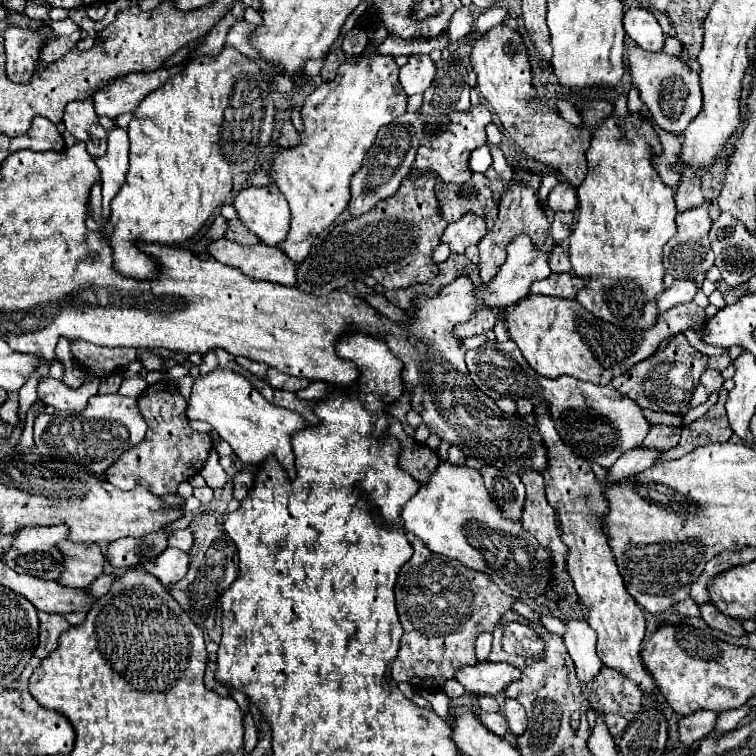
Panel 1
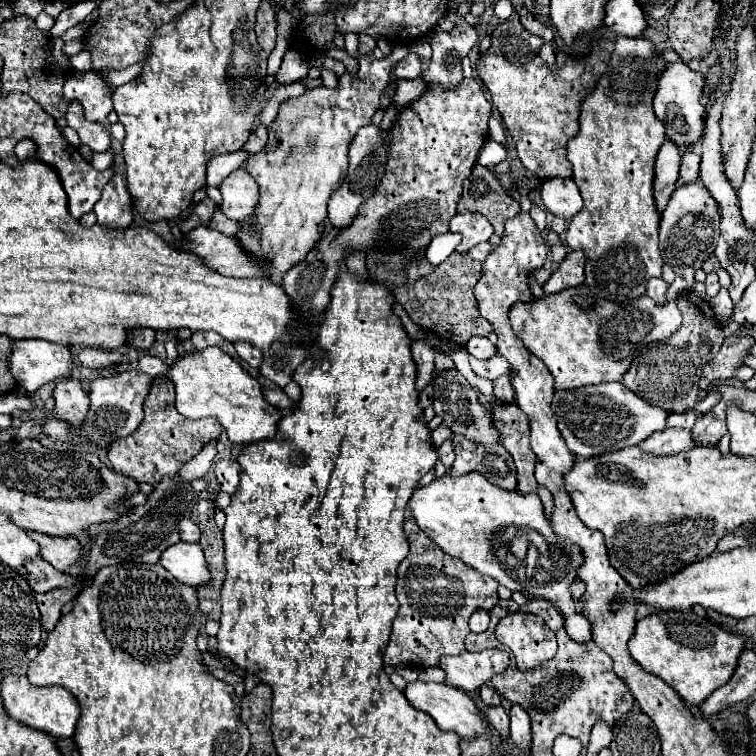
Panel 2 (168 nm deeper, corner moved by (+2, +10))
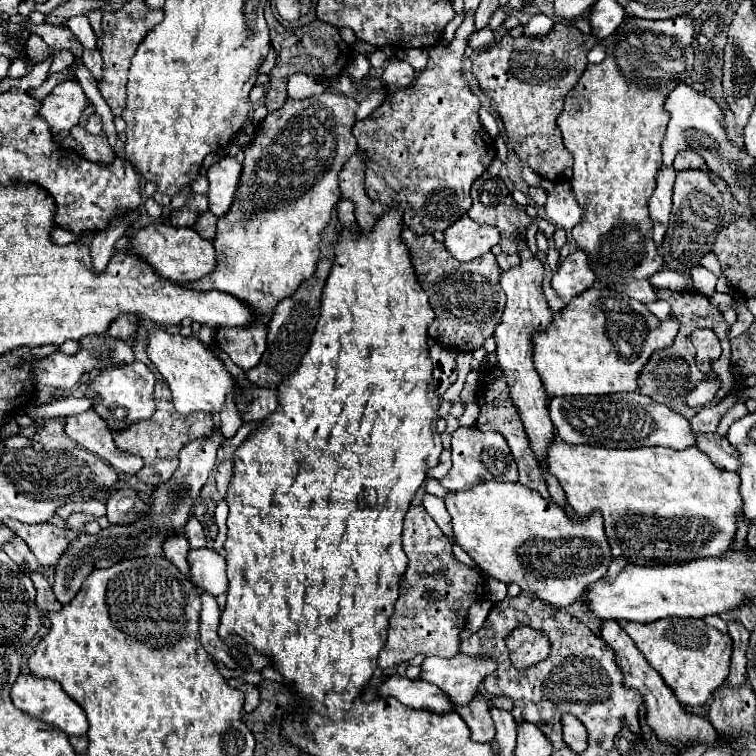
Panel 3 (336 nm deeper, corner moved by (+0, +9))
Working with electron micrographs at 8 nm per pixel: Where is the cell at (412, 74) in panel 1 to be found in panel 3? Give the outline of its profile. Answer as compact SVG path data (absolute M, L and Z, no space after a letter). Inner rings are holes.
M389 61L383 71L383 81L389 87L407 87L415 79L415 69L405 61Z

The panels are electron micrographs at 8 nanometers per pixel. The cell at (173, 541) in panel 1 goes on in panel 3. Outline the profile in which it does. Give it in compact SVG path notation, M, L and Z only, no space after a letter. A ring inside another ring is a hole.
M191 517L191 519L187 521L187 525L183 527L183 533L187 535L187 539L189 539L189 543L191 543L191 549L199 549L199 547L205 547L205 545L207 545L203 525L201 525L195 517Z

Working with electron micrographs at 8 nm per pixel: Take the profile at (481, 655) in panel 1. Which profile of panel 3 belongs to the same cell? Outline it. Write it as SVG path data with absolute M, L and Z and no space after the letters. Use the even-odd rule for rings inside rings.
M483 599L483 601L479 601L479 603L475 603L471 609L469 609L469 615L467 615L467 619L469 619L469 629L475 633L483 623L485 623L485 617L489 615L489 609L491 609L491 601L489 599Z

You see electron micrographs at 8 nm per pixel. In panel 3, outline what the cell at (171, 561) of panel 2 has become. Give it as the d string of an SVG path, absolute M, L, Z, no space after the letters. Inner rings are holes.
M193 549L189 551L189 565L191 565L191 581L211 593L221 595L227 591L227 575L225 575L225 557L213 549Z

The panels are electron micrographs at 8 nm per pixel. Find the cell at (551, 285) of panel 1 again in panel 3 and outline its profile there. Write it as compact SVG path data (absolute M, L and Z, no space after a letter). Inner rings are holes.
M575 251L559 263L551 287L565 303L569 303L573 297L587 291L593 283L595 283L595 273L587 263L587 255L583 251Z

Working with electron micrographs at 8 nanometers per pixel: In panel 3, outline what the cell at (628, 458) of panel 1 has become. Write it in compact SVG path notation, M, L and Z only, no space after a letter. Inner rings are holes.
M697 433L697 449L707 453L713 463L717 463L721 469L739 473L739 451L727 441L727 437L721 437L717 433Z

